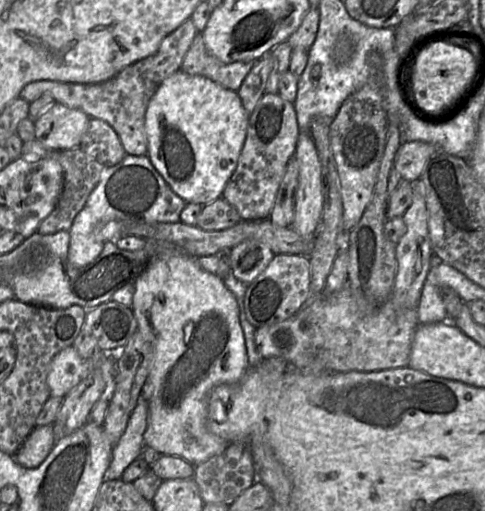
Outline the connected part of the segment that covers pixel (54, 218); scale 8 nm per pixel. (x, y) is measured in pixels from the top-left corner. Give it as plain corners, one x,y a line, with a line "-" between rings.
39,141
24,142
22,156
26,160
40,160
43,158
56,159
63,168
63,188
58,202
53,211
41,221
37,232
40,234
54,234
59,231
70,231
77,214
85,206
91,192
101,179
101,173
105,166
89,157
80,148
69,150
51,150
43,146

